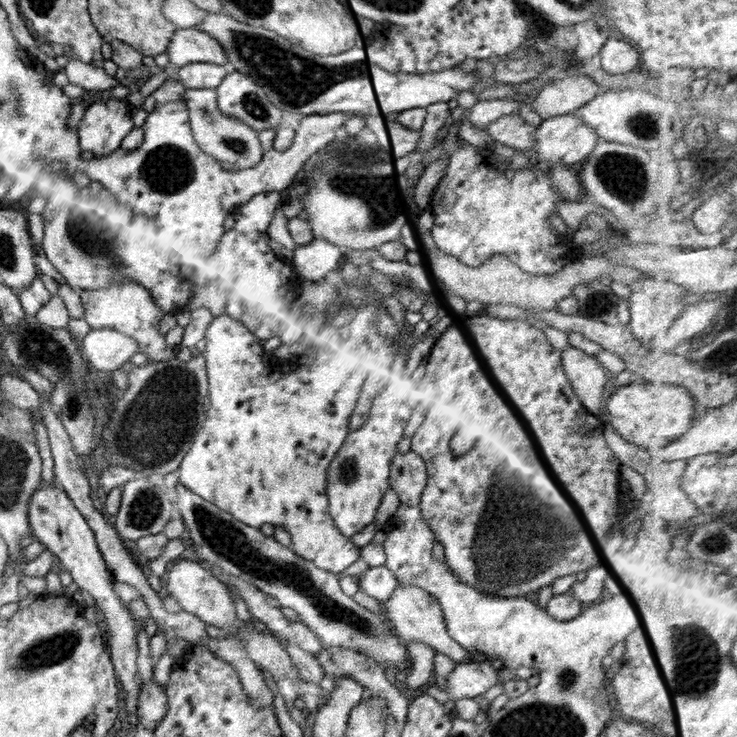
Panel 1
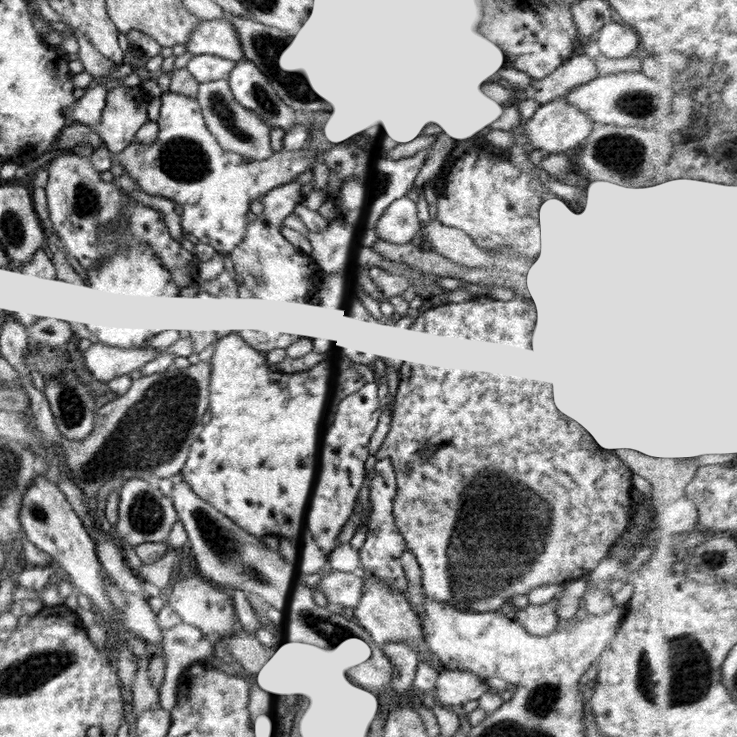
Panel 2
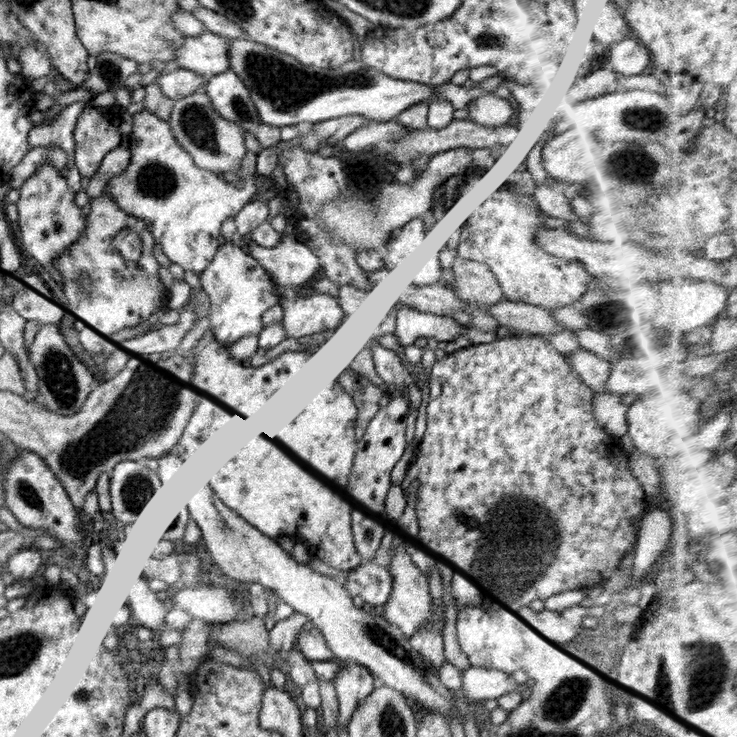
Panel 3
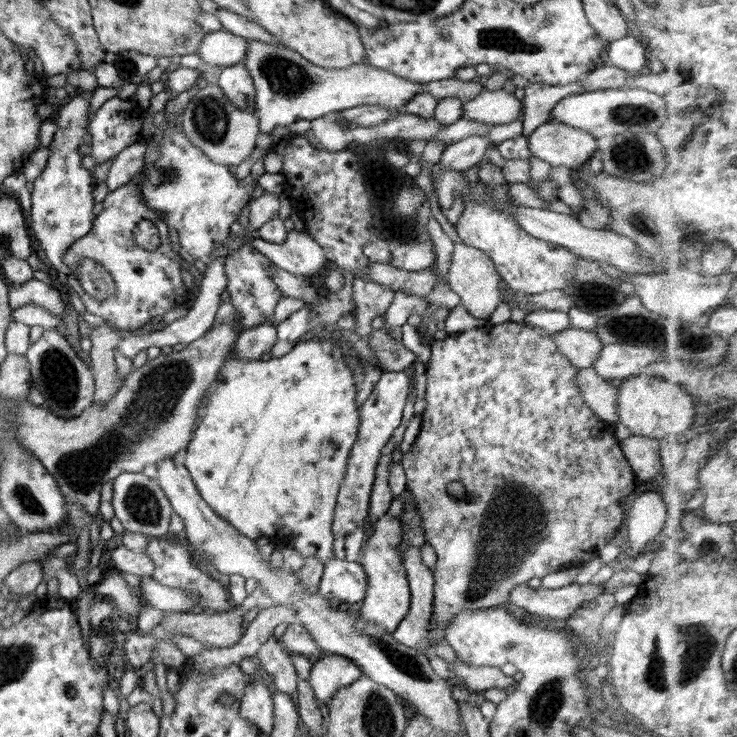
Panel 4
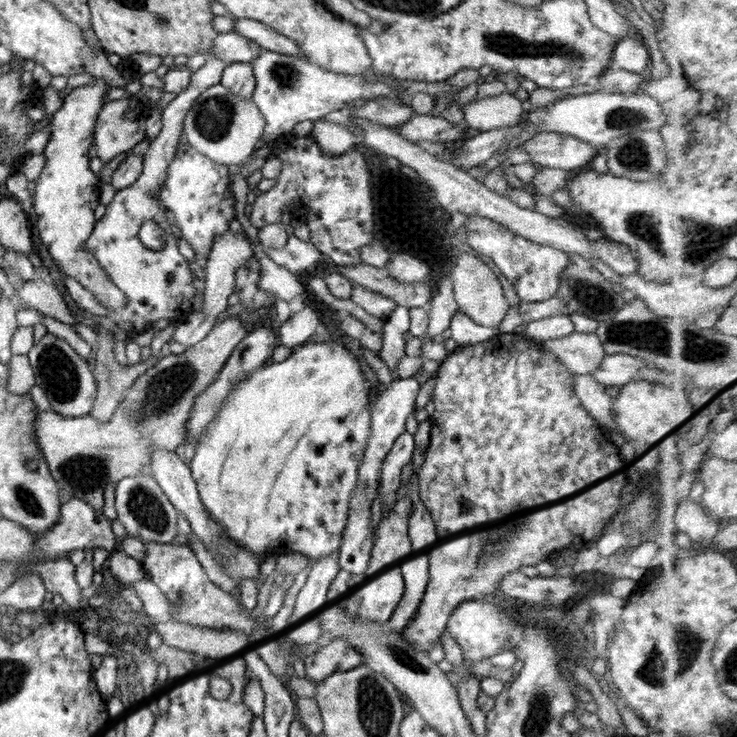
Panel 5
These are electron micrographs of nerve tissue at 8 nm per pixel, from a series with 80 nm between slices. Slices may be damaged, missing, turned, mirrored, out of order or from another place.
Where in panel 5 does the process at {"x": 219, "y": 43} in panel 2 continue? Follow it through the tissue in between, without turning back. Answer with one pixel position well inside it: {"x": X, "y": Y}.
{"x": 234, "y": 49}

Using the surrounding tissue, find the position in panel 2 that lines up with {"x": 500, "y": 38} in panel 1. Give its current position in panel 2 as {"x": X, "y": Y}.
{"x": 495, "y": 28}

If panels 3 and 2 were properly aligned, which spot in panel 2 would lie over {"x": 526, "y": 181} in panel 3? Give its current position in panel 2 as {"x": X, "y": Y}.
{"x": 507, "y": 152}

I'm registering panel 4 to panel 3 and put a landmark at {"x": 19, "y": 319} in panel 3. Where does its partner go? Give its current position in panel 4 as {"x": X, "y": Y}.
{"x": 21, "y": 325}

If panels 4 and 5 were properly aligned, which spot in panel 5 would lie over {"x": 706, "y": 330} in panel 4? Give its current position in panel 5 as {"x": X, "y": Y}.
{"x": 710, "y": 338}

